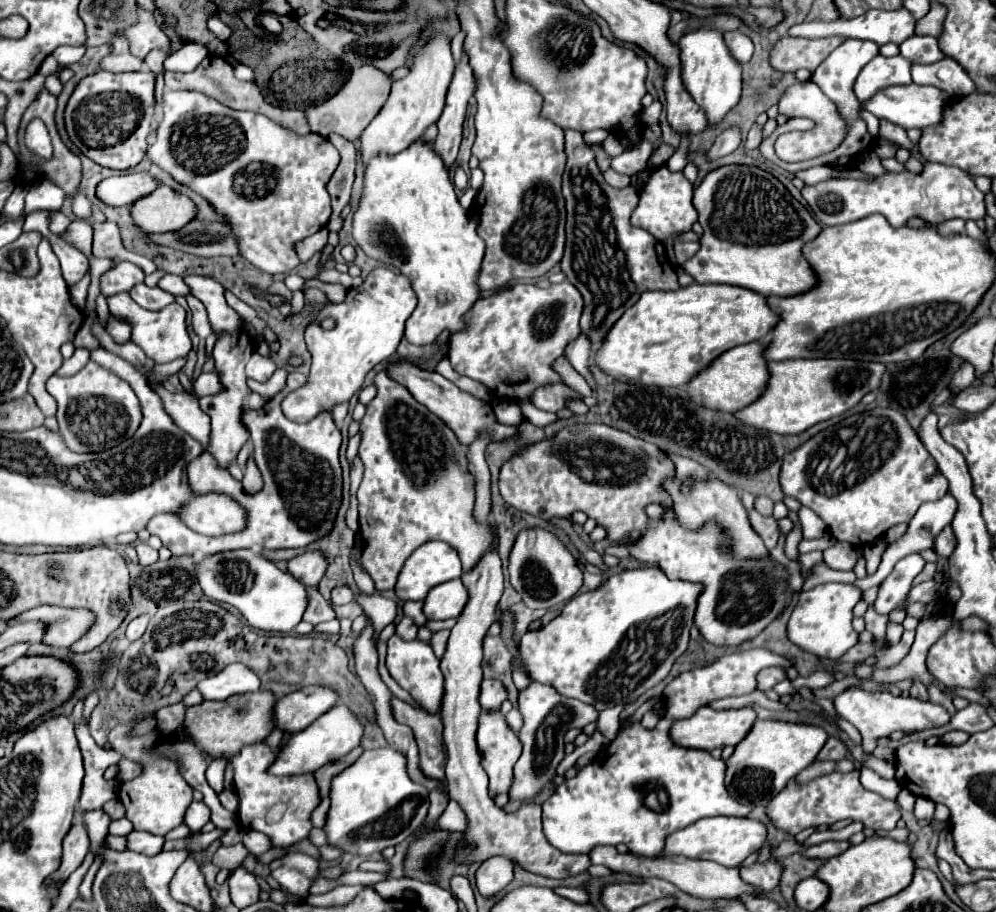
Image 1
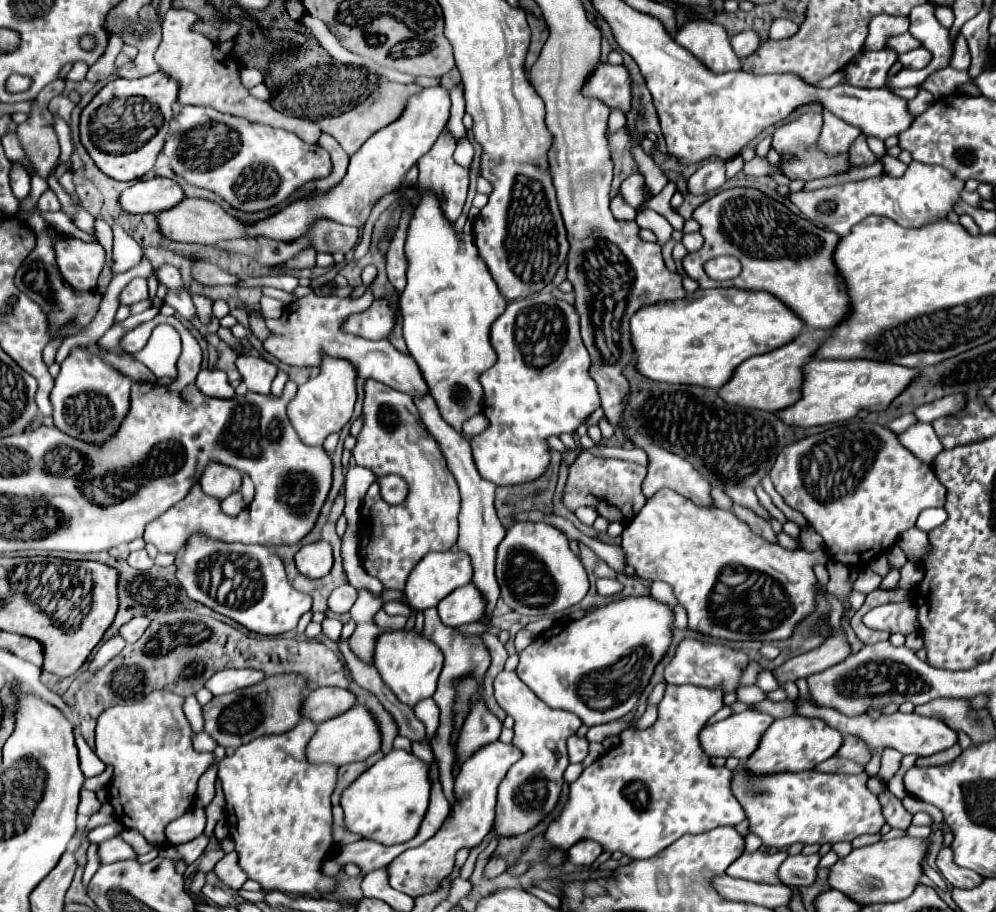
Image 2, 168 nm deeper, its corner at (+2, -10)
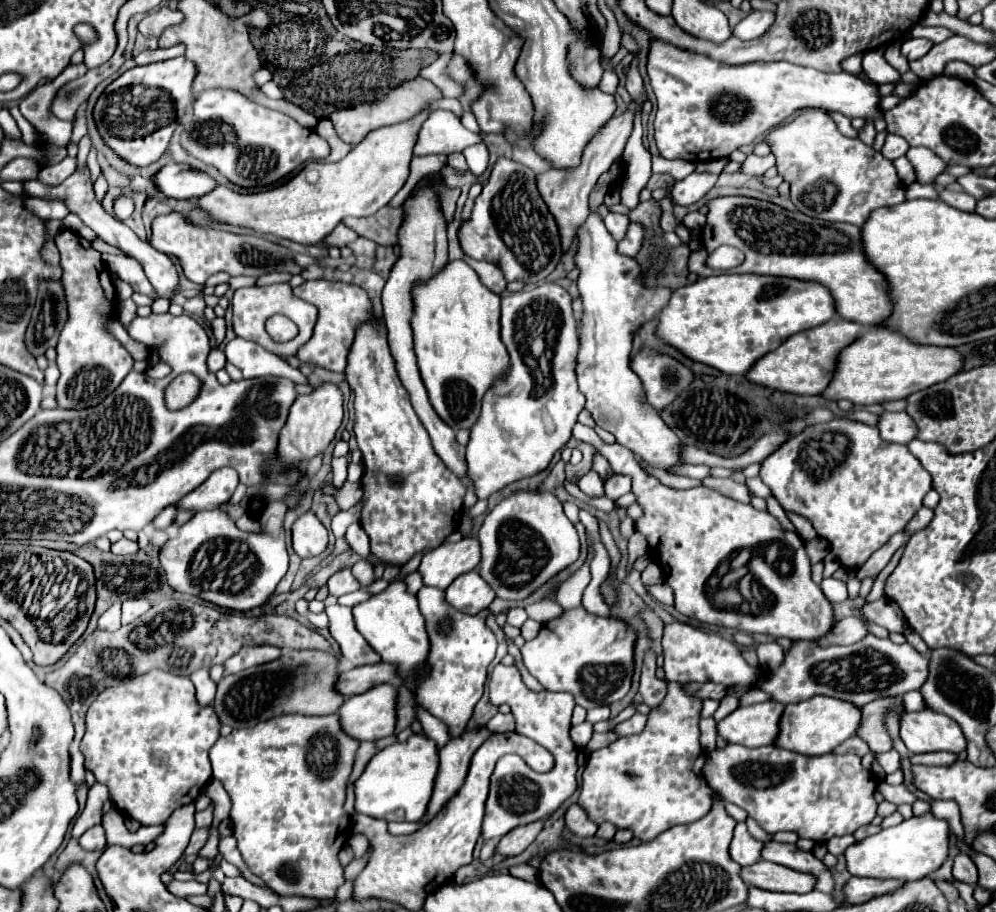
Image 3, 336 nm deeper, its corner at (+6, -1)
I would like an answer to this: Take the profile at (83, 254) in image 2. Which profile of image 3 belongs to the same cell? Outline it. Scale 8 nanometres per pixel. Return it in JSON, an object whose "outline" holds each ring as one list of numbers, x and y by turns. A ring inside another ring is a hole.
{"outline":[[63,229,57,233,55,245,61,253,63,291,67,299,67,323,57,343,57,365,61,371,57,383,57,403,67,409,83,409,99,405,107,393,113,393,125,375,133,369,133,357,107,331,107,319,115,315,117,295,111,273,105,267,101,253,75,231]]}

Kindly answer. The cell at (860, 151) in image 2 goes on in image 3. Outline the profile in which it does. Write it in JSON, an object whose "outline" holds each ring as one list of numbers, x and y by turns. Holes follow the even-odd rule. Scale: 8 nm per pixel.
{"outline":[[831,111,829,115,833,117,833,121,837,123,837,127,839,127,839,131,841,131,843,135,847,135,847,137,857,137,857,131,851,127,851,121,849,121,845,115,841,115,841,113,837,113,837,111]]}

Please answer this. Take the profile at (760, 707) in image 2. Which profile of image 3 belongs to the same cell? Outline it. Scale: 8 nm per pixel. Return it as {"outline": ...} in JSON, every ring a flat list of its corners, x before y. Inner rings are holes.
{"outline":[[727,694,721,699,720,705,713,715,715,721,719,722,737,709,737,707,739,707,739,698,734,695]]}

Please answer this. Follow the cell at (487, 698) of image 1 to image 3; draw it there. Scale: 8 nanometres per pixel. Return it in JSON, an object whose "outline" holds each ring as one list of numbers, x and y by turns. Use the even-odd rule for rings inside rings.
{"outline":[[473,729,463,733,455,741,449,741,439,751,441,757,439,775,435,779,435,791,427,815,421,819,421,823,429,823,431,819,435,819,435,815,439,815,439,811,447,805,447,801,461,789,469,771,471,757,487,737,489,737,487,729]]}

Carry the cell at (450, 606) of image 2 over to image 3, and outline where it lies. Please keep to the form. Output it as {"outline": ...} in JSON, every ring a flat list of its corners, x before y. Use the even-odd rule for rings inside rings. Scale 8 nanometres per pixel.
{"outline":[[469,571,469,575,461,575,455,579,445,595,455,609,471,615,487,609,495,599,493,589,485,583,485,579,481,579,477,571]]}

